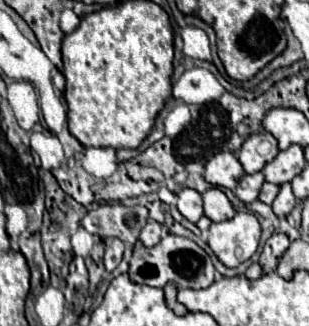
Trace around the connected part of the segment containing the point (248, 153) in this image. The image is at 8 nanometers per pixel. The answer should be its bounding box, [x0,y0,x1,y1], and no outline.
[237,131,277,173]

